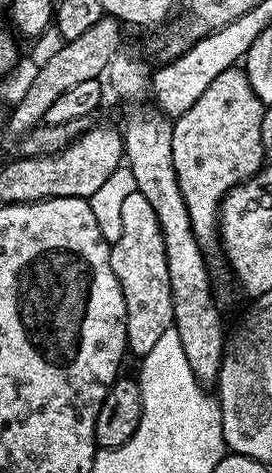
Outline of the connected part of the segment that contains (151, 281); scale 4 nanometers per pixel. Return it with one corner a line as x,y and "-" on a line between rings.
131,192
123,202
122,219
123,233
110,248
109,262
125,300
125,344
128,352
140,359
155,347
163,331
173,328
173,296
167,275
167,251
151,203
142,193

